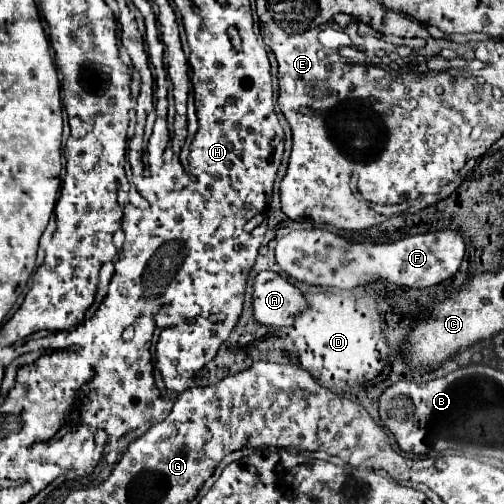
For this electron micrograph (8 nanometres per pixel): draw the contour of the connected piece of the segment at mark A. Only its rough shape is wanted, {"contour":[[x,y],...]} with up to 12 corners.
{"contour":[[260,272],[252,292],[254,320],[290,326],[306,308],[298,288]]}

